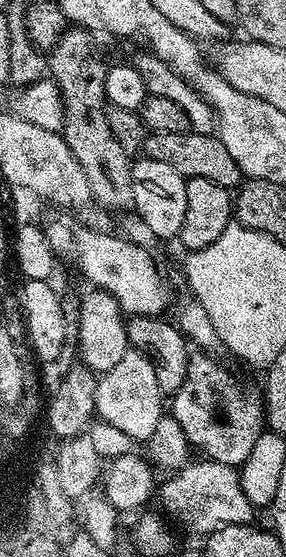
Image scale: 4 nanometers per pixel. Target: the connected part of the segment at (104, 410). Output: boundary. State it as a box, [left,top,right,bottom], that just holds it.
[96,349,163,440]

